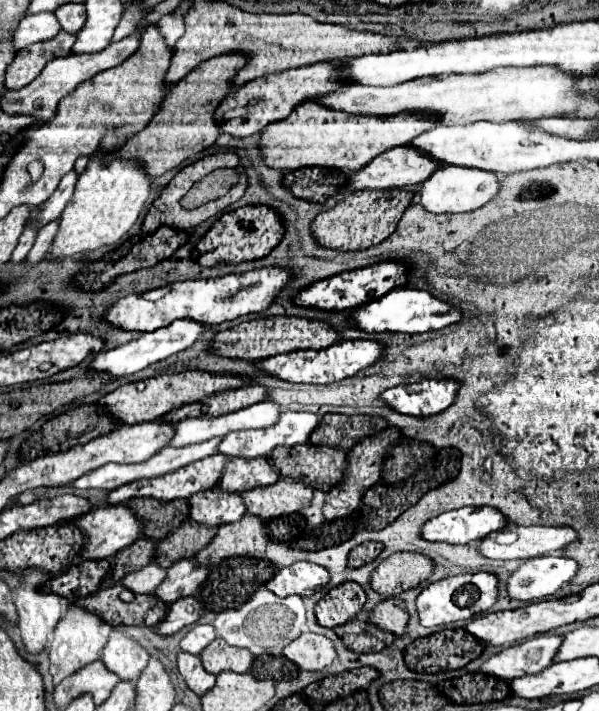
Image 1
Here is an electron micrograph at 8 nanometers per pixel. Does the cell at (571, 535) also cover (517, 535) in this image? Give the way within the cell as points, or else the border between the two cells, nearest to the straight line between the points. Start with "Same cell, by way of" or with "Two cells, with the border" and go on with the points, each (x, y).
Same cell, by way of (544, 540)

